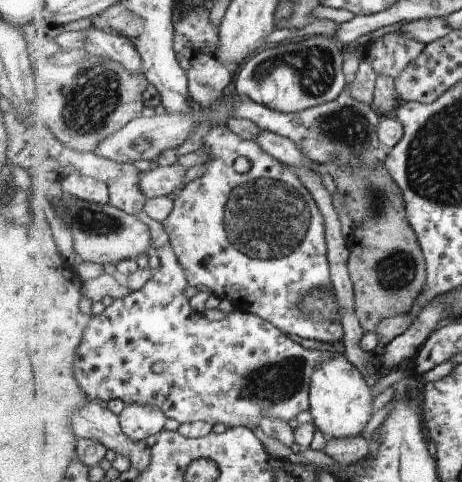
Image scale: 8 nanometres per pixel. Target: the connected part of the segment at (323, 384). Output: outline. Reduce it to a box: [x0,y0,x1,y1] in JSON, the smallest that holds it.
[310,354,375,439]

